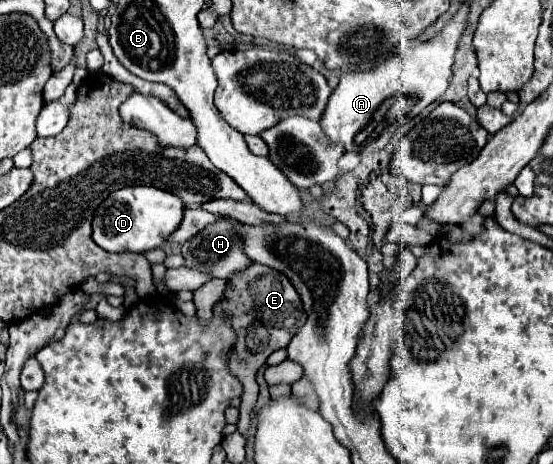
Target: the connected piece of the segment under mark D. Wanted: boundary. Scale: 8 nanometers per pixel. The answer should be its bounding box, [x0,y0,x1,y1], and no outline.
[92,186,184,252]

